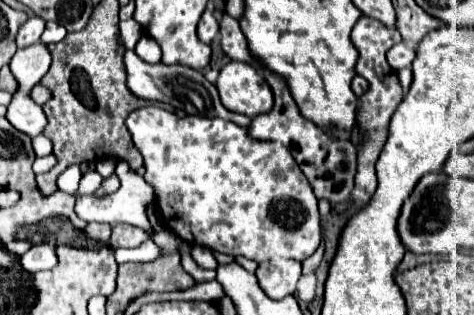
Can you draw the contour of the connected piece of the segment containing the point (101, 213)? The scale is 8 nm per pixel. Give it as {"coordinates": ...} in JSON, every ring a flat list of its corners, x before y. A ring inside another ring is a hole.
{"coordinates":[[120,162,116,166,116,174,118,174,118,178,120,178,122,184,120,184,120,188,114,194,108,194,108,196,102,196,102,198,98,198,94,194,78,196,74,212,84,222,102,222,102,224,120,224,120,222,126,222,126,224,132,224,132,226,142,226,142,229,146,230,150,234,150,237,152,237,155,232,148,220,146,206,155,200,154,188,142,176,138,176,134,170,130,170,130,166,126,162]]}

